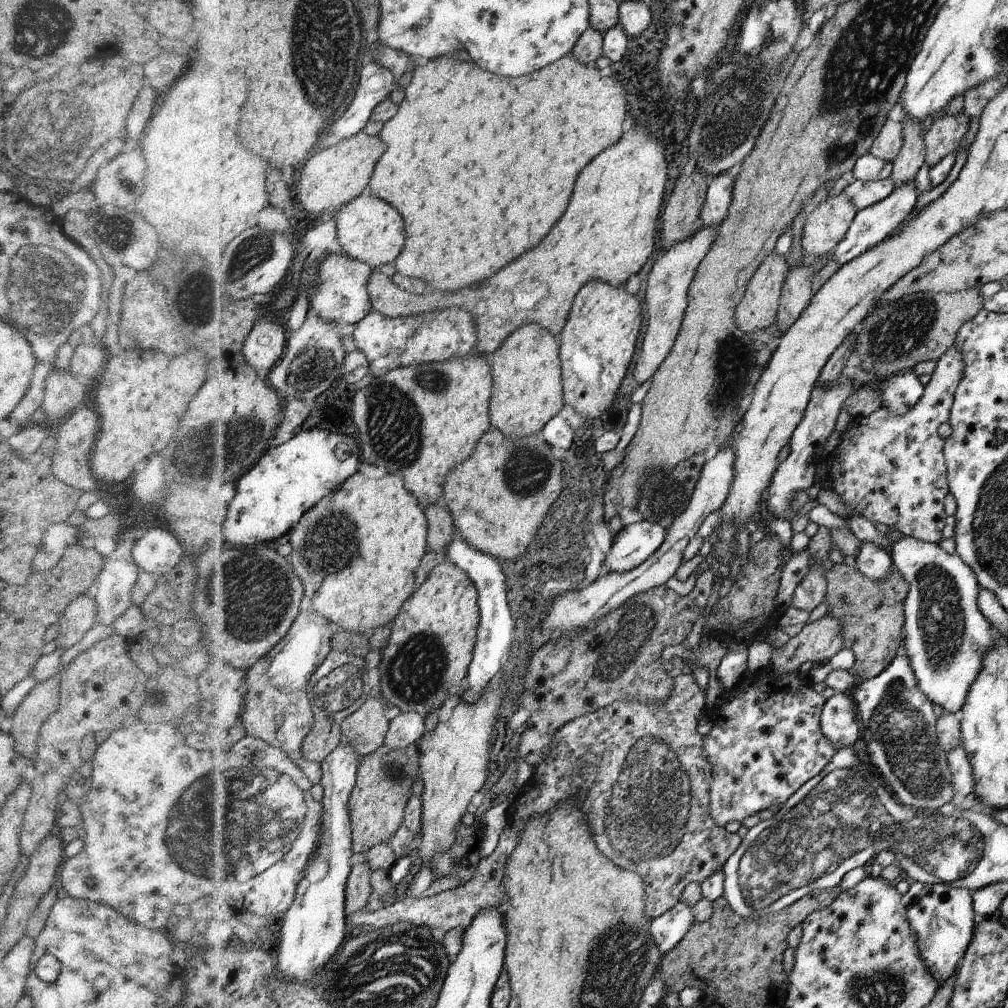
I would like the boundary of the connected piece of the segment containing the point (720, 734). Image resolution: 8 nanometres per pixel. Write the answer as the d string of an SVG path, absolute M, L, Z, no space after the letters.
M771 666L748 673L738 686L726 689L722 704L707 711L712 730L705 736L708 759L714 765L713 784L710 788L710 812L718 828L731 820L744 818L785 803L813 776L825 770L837 750L821 731L821 710L824 696L812 690L800 674L776 675Z

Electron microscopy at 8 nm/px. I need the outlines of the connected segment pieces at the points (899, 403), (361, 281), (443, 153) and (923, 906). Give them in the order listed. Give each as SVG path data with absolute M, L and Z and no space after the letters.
M906 370L878 382L873 389L879 389L882 407L888 408L892 414L903 415L920 400L925 386L912 370Z
M332 253L321 262L317 285L313 288L310 304L329 321L337 325L357 324L373 311L369 284L376 269L366 261L350 255Z
M571 54L564 55L564 58L556 60L554 64L542 68L542 72L532 72L520 78L500 78L480 70L472 62L460 62L452 56L444 56L442 60L432 60L430 66L418 70L418 78L416 78L416 84L410 88L410 94L412 96L406 96L400 114L394 120L390 120L382 132L381 137L384 140L390 140L390 150L381 158L369 191L390 201L406 216L408 240L402 254L394 262L400 274L426 280L430 290L434 292L442 292L440 288L444 288L442 293L450 290L454 293L458 288L466 288L488 280L508 262L528 252L530 248L536 248L542 242L542 238L552 230L552 226L564 214L580 170L586 164L590 164L594 156L598 156L608 146L612 147L621 139L622 128L624 128L622 124L626 120L626 102L628 102L626 92L618 80L612 80L594 64L589 66L578 62L578 59Z
M913 881L902 895L906 916L917 937L919 956L929 973L940 983L954 977L973 940L977 916L973 907L972 891L952 884L928 885Z

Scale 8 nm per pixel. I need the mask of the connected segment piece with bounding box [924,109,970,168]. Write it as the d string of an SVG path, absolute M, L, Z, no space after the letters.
M964 109L955 115L944 112L934 120L924 134L925 162L930 168L956 151L969 129L969 120Z

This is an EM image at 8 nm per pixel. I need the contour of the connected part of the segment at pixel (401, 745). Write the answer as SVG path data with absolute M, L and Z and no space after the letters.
M412 711L402 712L391 722L387 734L387 745L393 749L405 749L418 744L427 732L427 719L424 715Z

